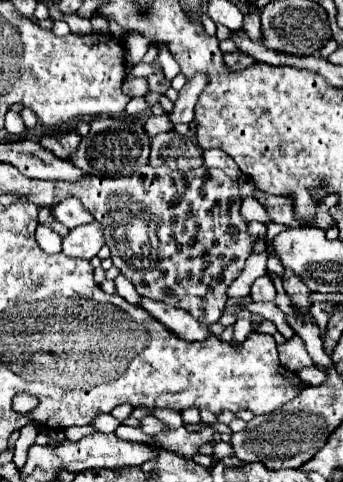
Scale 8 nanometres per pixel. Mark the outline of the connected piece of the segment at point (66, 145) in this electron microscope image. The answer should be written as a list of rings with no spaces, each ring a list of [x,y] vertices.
[[[72,130],[72,132],[60,132],[60,136],[48,136],[46,134],[46,136],[42,136],[40,144],[44,148],[52,150],[54,156],[68,160],[68,158],[72,158],[72,152],[78,150],[80,140],[82,140],[80,134],[76,130]]]

